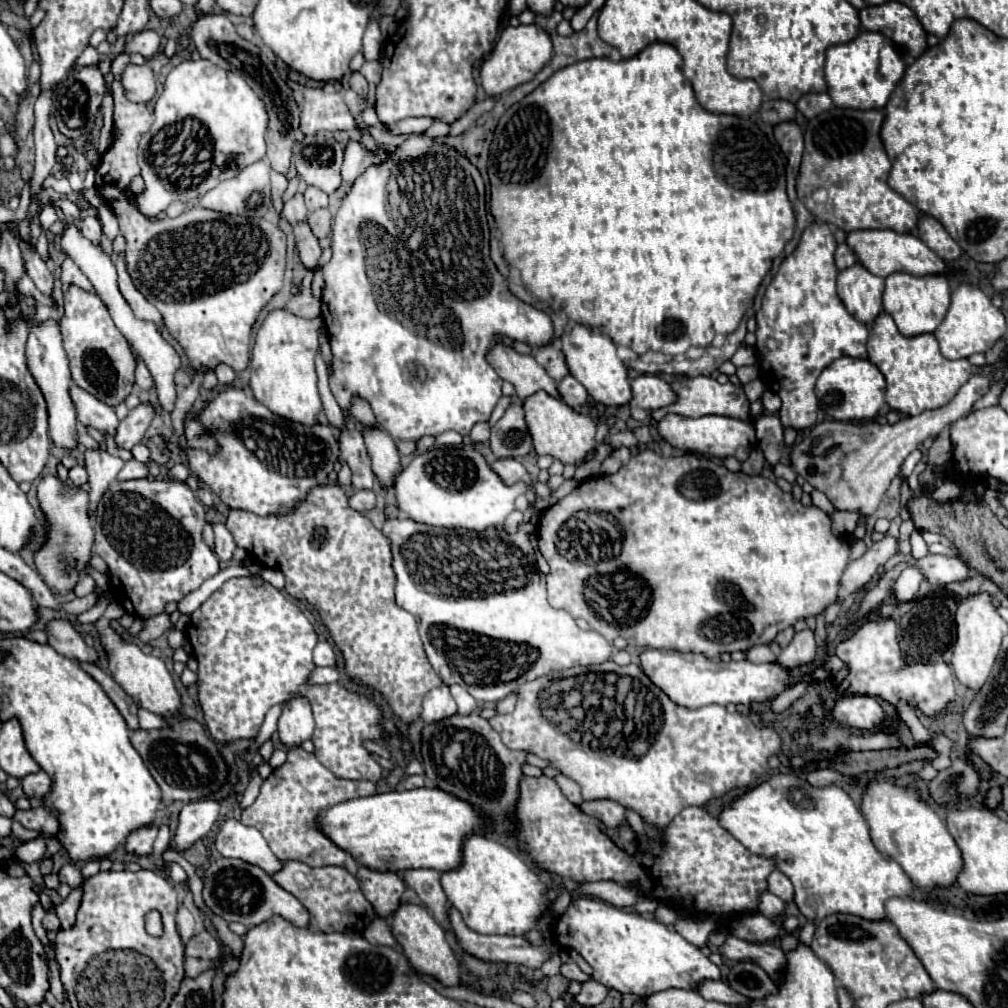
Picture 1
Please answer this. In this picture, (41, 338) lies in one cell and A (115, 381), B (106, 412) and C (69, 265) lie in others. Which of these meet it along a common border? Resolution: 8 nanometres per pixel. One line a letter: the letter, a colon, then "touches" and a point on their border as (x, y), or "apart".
A: touches (65, 352)
B: touches (73, 401)
C: apart

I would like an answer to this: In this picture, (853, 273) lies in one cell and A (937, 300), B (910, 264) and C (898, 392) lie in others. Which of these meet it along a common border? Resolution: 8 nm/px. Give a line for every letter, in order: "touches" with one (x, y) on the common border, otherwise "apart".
A: touches (882, 295)
B: touches (869, 271)
C: touches (875, 318)

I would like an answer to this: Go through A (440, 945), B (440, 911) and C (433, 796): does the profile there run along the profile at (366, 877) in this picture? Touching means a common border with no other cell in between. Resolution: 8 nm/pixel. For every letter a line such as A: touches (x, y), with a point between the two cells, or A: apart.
A: touches (394, 911)
B: touches (403, 880)
C: touches (379, 871)

